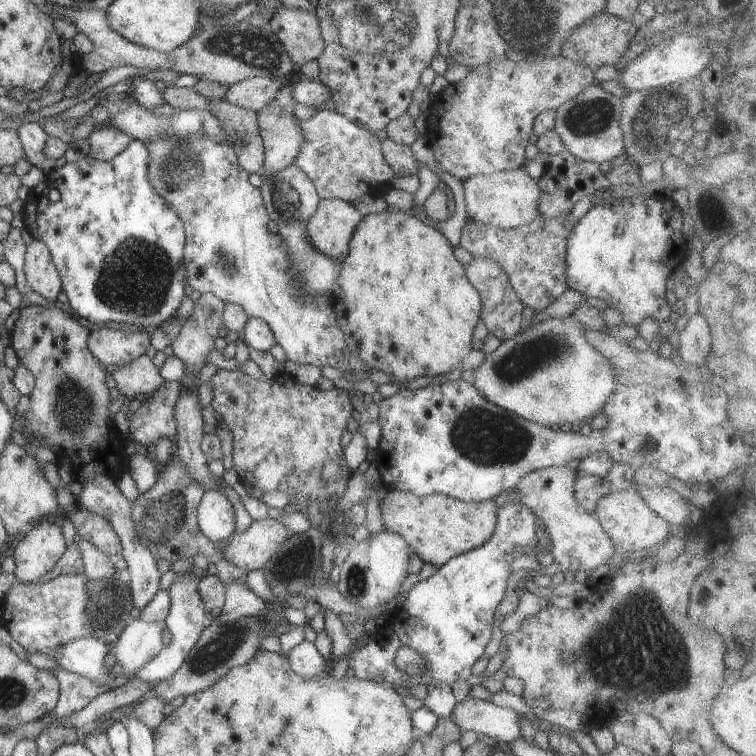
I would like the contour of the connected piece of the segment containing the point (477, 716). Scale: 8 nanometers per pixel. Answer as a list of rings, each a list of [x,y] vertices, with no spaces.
[[[465,697],[456,701],[448,717],[461,731],[472,730],[479,737],[489,736],[497,742],[510,743],[522,736],[523,725],[517,724],[517,714],[490,701]]]

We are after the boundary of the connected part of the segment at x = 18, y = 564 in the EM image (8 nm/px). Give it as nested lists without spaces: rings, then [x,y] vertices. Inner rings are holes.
[[[53,521],[39,522],[13,548],[14,576],[24,584],[40,582],[65,549],[59,526]]]

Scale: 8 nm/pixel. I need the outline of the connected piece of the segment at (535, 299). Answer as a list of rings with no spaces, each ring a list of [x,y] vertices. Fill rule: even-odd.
[[[561,213],[555,219],[545,218],[538,214],[529,224],[514,227],[513,229],[500,229],[491,225],[483,225],[467,220],[462,226],[458,244],[473,257],[493,259],[500,264],[507,275],[514,293],[519,297],[521,304],[528,306],[534,313],[541,312],[550,302],[561,296],[568,288],[566,281],[566,240],[569,229],[564,222],[566,214]]]

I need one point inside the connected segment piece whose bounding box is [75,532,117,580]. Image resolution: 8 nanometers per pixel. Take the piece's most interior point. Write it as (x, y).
(97, 566)

